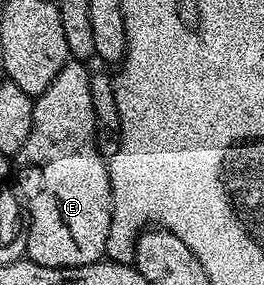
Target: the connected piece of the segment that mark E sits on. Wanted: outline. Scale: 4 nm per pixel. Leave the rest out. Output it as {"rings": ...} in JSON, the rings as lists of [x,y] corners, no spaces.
{"rings":[[[68,58],[67,64],[53,77],[49,89],[45,89],[41,94],[34,96],[35,108],[33,109],[33,129],[29,133],[29,138],[25,145],[20,149],[17,159],[18,162],[32,163],[39,167],[39,175],[43,178],[43,188],[35,195],[31,207],[29,203],[29,222],[27,223],[27,253],[26,258],[33,260],[37,265],[46,267],[80,267],[90,263],[100,262],[104,258],[107,249],[107,238],[111,228],[111,172],[108,160],[104,159],[103,154],[97,149],[95,144],[95,114],[93,113],[93,89],[91,88],[92,72],[87,71],[86,62]]]}

